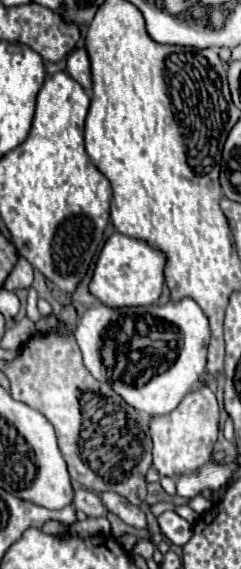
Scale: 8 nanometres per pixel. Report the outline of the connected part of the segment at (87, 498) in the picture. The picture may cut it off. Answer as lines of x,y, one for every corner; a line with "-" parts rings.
85,488
75,490
73,504
75,504
77,510
85,512
89,518
97,518
97,516
103,516
107,512
101,498
99,498
99,494
95,494
91,490
85,490

